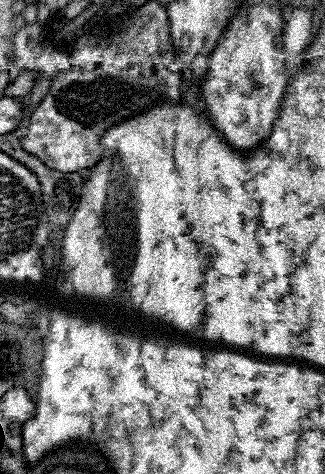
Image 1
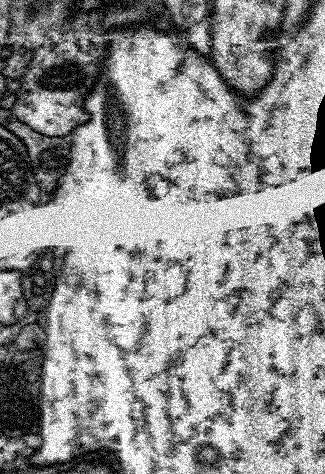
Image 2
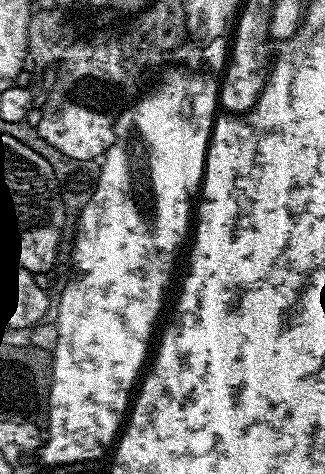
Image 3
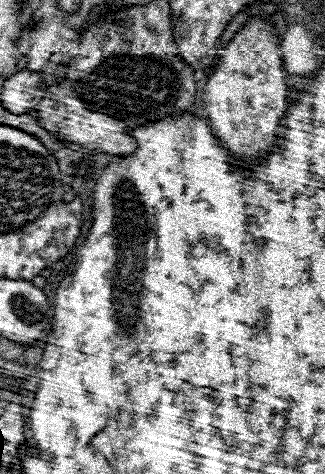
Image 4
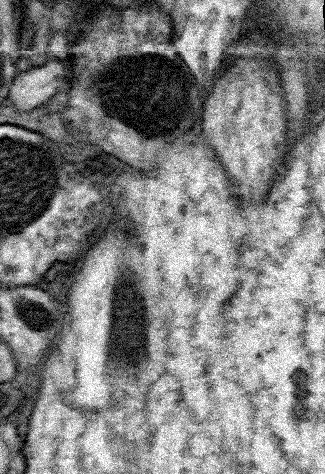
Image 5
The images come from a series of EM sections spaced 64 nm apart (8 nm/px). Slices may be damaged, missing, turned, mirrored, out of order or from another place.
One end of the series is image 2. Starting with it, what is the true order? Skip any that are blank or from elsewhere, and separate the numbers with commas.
2, 3, 1, 4, 5

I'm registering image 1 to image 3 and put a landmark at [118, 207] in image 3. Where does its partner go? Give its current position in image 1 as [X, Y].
[93, 228]

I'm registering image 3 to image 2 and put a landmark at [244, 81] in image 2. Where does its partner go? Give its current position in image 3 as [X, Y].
[233, 85]

